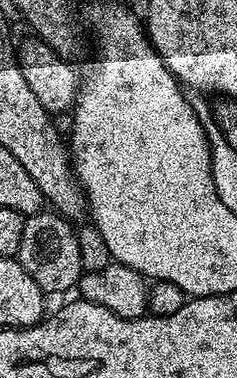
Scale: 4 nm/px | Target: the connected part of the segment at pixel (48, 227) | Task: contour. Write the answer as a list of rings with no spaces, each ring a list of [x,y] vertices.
[[[40,211],[27,217],[17,260],[21,267],[25,267],[25,271],[29,271],[33,283],[37,283],[44,294],[74,290],[85,272],[81,263],[79,234],[76,226],[71,225],[74,224],[68,218],[61,217],[54,211]]]

